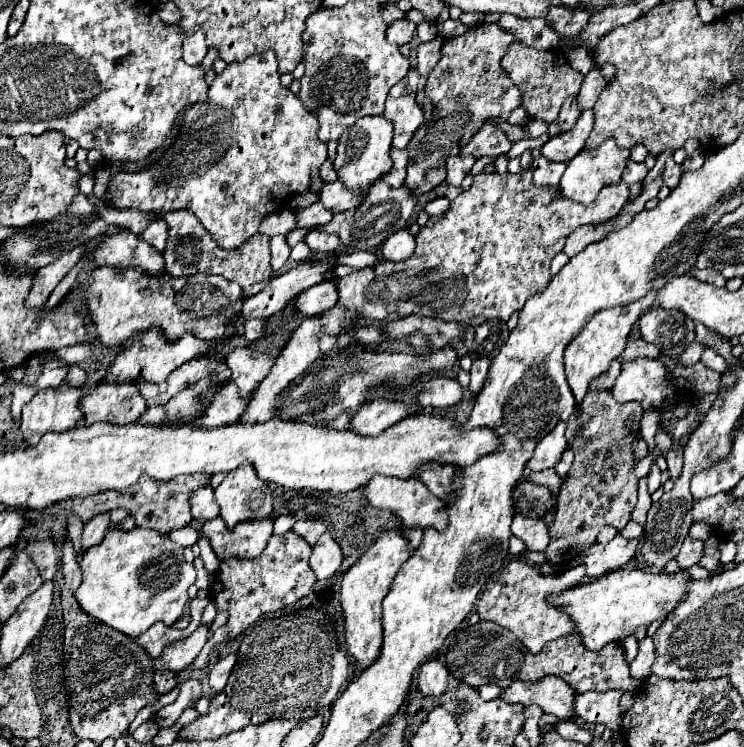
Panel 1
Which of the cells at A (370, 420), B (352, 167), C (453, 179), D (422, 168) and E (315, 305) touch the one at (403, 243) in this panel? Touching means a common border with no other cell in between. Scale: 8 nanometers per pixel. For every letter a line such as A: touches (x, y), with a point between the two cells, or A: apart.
A: apart
B: apart
C: apart
D: apart
E: apart

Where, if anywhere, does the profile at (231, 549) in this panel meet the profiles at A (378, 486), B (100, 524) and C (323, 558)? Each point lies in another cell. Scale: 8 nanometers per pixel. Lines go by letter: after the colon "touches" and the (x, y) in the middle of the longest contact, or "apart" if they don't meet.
A: apart
B: apart
C: apart

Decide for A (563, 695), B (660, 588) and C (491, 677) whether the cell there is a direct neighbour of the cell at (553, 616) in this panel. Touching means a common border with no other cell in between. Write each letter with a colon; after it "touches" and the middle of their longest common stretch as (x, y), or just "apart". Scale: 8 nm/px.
A: apart
B: touches (562, 608)
C: touches (521, 641)

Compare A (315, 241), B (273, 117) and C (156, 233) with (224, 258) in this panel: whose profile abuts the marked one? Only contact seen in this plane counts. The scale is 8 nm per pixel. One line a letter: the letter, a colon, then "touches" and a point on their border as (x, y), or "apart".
A: apart
B: touches (206, 229)
C: touches (167, 232)

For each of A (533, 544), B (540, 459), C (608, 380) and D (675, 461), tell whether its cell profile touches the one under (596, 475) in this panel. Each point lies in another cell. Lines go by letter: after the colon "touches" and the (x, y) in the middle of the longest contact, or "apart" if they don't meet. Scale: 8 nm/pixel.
A: touches (549, 539)
B: touches (565, 435)
C: touches (600, 389)
D: apart

